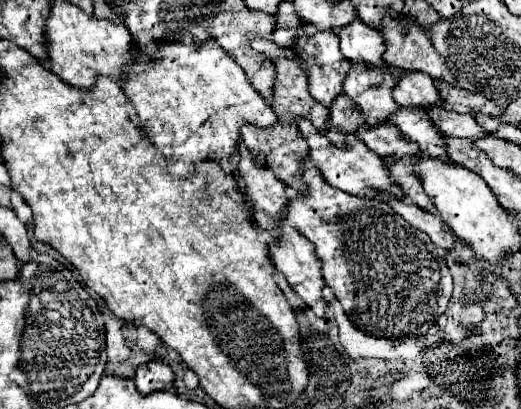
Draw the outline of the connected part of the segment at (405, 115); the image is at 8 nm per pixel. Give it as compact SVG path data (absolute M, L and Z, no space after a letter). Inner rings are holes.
M400 109L396 115L392 115L392 123L412 141L416 141L428 157L436 159L448 159L448 163L454 163L444 147L444 139L432 119L428 119L428 113L424 109Z

